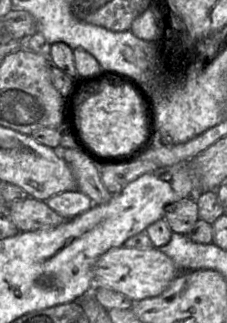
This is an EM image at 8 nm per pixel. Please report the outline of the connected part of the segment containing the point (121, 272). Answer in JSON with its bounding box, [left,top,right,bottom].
[93,248,179,302]

